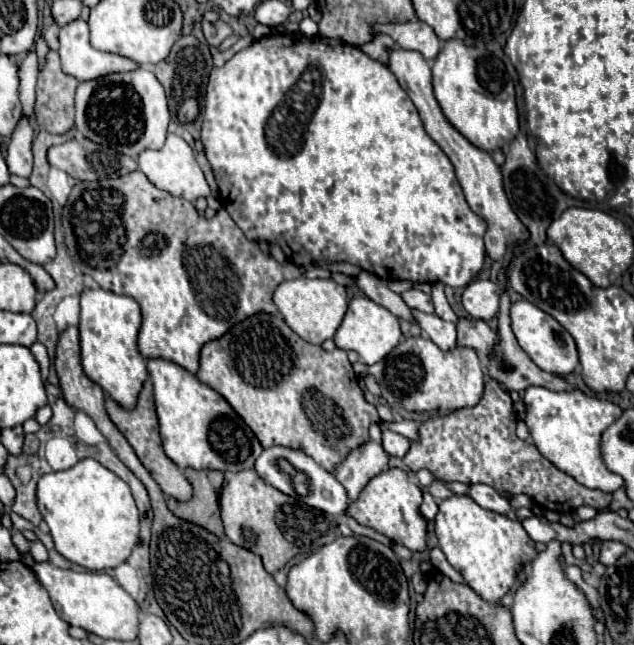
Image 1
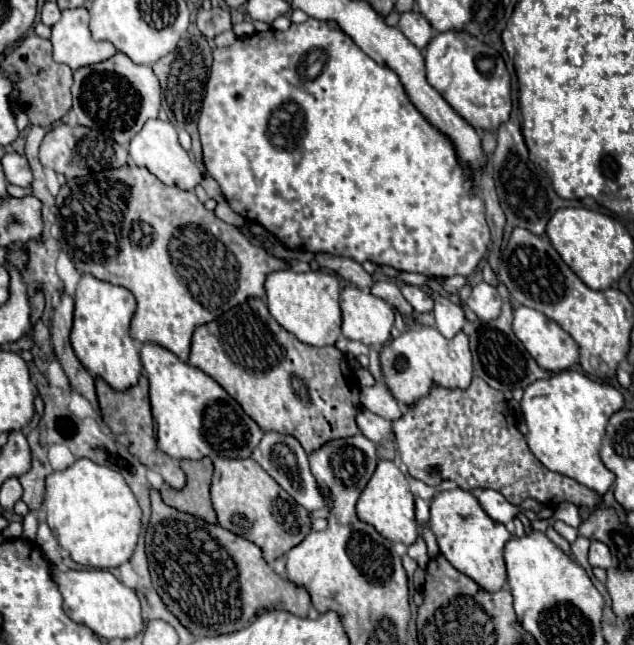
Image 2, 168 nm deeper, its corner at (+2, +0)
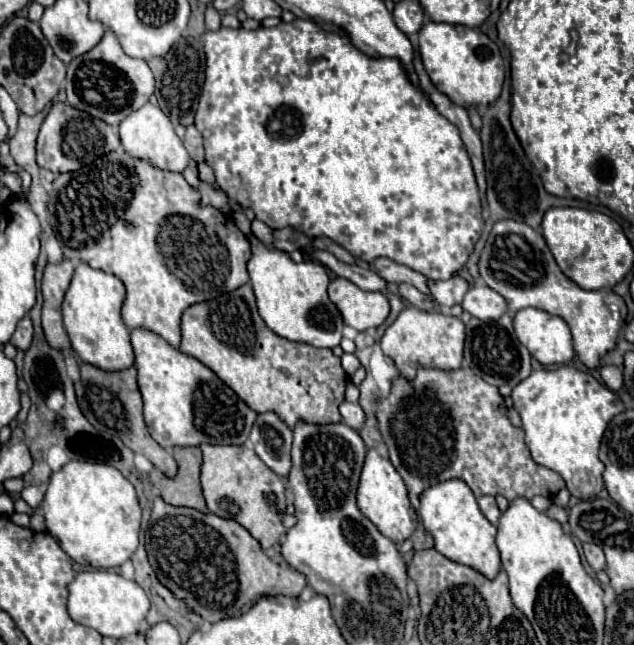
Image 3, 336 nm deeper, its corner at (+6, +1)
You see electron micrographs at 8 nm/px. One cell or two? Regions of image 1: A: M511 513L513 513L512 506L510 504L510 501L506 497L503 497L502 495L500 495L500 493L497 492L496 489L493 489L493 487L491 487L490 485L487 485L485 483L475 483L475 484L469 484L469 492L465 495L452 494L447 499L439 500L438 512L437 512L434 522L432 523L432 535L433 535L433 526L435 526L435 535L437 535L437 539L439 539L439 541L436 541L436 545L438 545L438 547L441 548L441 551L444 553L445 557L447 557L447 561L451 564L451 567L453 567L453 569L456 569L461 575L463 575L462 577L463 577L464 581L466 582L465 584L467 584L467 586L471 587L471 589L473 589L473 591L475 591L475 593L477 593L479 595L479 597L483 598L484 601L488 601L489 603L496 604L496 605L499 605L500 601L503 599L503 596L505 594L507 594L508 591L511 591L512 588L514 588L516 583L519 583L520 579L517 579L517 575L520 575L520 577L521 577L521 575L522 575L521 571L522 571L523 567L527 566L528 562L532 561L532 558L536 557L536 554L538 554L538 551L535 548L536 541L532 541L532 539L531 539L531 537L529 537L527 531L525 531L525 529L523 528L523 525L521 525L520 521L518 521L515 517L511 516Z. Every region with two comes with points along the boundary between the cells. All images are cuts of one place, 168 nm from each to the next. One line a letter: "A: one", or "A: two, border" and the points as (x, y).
A: two, border (466, 494), (484, 508), (510, 515)

